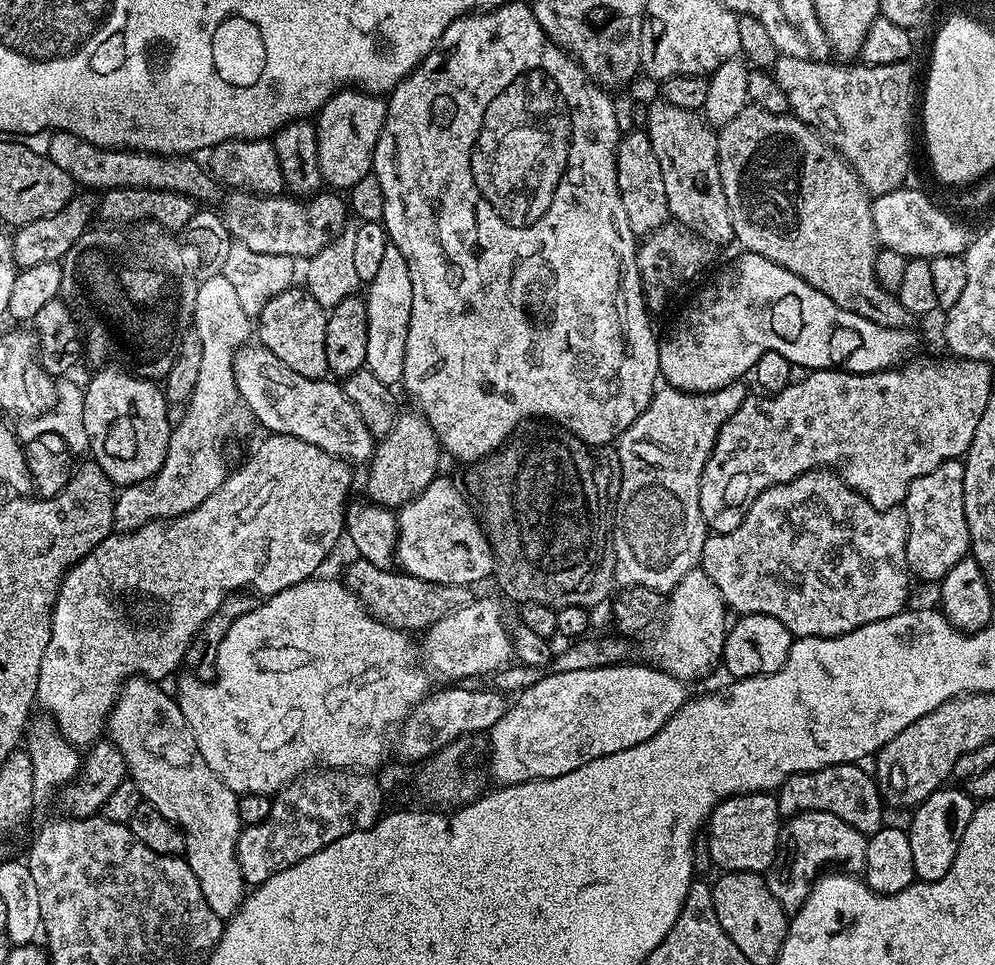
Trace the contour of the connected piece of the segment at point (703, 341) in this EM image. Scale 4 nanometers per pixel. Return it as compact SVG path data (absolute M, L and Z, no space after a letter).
M741 251L740 257L733 264L728 264L716 276L716 284L708 284L696 297L692 300L692 305L684 312L684 320L680 320L672 328L672 333L668 337L659 341L660 346L660 374L663 383L670 388L681 388L683 392L716 392L720 388L726 387L728 384L735 384L743 381L744 375L751 373L756 363L767 351L776 351L789 360L790 364L797 369L803 370L819 370L821 368L835 368L842 372L853 372L854 374L870 374L871 372L885 372L887 368L895 368L903 365L909 359L910 353L908 348L912 348L916 344L916 332L912 330L890 330L878 326L874 322L870 322L866 318L858 318L858 314L850 314L850 310L842 310L842 306L838 306L834 302L830 302L830 298L826 298L826 294L822 294L818 290L814 290L814 286L810 286L810 282L802 282L802 278L798 278L798 274L790 274L790 270L782 270L782 266L778 266L774 262L770 262L770 258L762 258L762 254L754 254L753 252Z

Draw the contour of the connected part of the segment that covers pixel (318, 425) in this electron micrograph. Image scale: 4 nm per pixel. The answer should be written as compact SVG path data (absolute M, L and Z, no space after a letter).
M249 342L236 349L234 370L240 399L251 419L257 420L265 433L294 436L356 466L371 461L374 437L366 422L362 422L362 414L354 410L354 402L346 398L343 387L335 379L302 378L302 374L292 372L286 362L274 358L274 354L259 342Z

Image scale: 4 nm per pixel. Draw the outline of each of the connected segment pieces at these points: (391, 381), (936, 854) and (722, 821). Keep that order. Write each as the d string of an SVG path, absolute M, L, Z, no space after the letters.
M390 242L381 259L381 268L377 269L376 277L366 286L364 299L368 320L365 367L384 385L399 385L405 372L406 337L409 333L410 311L413 309L413 287L402 252Z
M960 786L940 788L930 794L930 798L916 805L906 831L910 838L910 851L914 857L917 881L941 880L950 870L950 866L954 866L954 854L958 854L962 834L966 834L966 826L970 826L970 818L975 809L973 797Z
M742 792L729 800L721 800L706 821L706 839L713 865L726 872L767 873L780 846L778 834L781 823L782 817L775 795Z

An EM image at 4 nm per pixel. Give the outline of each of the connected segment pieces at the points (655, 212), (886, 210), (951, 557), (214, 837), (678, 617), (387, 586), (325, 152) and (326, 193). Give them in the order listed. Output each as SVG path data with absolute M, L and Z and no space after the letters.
M633 130L621 135L620 144L616 148L616 173L618 190L622 194L622 206L626 206L626 218L630 218L630 226L637 237L648 236L651 232L657 232L663 224L669 223L666 182L662 178L662 166L658 162L658 154L654 154L654 146L650 142L647 131Z
M908 187L895 188L872 201L872 217L879 247L896 251L907 258L963 256L974 239L973 233L968 233L967 226L959 224L964 222L949 214L943 207L940 209L926 193Z
M947 460L930 474L910 482L908 497L902 505L908 515L908 541L906 562L913 577L939 582L946 573L954 570L958 562L969 555L966 506L964 505L964 461Z
M147 678L125 680L108 718L106 732L112 743L120 747L128 767L128 776L139 786L141 797L152 804L158 814L180 827L180 833L184 835L183 855L190 870L194 870L194 878L198 878L202 886L202 894L210 910L214 910L214 914L221 918L227 918L240 909L240 903L246 895L246 885L236 857L238 838L242 831L238 797L225 786L222 778L218 778L218 774L214 774L214 770L210 770L206 758L202 758L198 742L194 742L194 734L182 714L177 697L167 696L160 687L159 683Z
M701 567L692 568L667 597L660 624L662 630L652 646L655 665L685 682L706 677L723 659L728 629L726 614L728 608L718 588Z
M359 558L353 561L348 573L342 576L343 583L351 588L373 618L401 632L415 634L416 631L419 633L426 630L434 622L446 618L446 614L458 610L463 604L469 604L474 598L473 593L468 593L471 591L465 586L426 582L399 570L379 568L374 566L374 562L366 562Z
M349 86L337 90L315 117L321 181L332 190L349 190L372 172L372 159L388 113L385 97Z
M232 190L223 197L223 204L224 225L235 243L250 246L250 250L258 250L259 253L293 258L310 258L318 254L318 250L322 250L322 246L326 246L345 227L344 215L348 216L350 212L345 197L332 190L321 190L307 198L291 194L257 196Z

